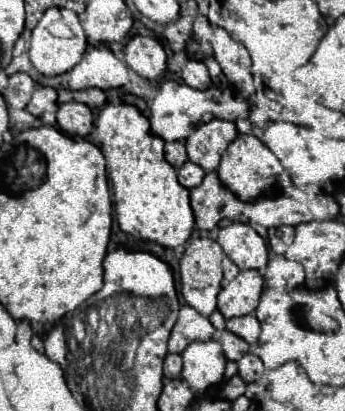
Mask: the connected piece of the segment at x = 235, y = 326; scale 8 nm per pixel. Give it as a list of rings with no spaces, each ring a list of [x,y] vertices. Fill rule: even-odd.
[[[245,315],[245,317],[227,319],[227,329],[229,329],[231,333],[235,333],[237,337],[245,339],[247,343],[257,341],[257,337],[259,337],[259,333],[261,333],[261,327],[259,327],[259,321],[255,319],[255,315]]]

